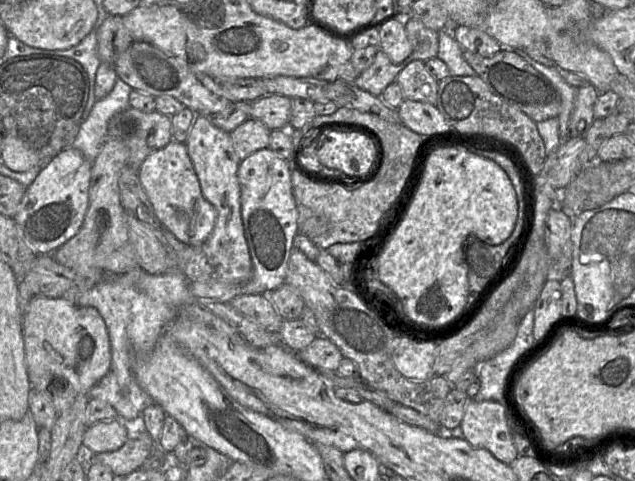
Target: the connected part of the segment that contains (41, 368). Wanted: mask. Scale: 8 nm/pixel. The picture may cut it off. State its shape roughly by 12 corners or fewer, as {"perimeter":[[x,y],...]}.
{"perimeter":[[34,297],[24,313],[28,373],[88,395],[110,370],[94,308]]}

